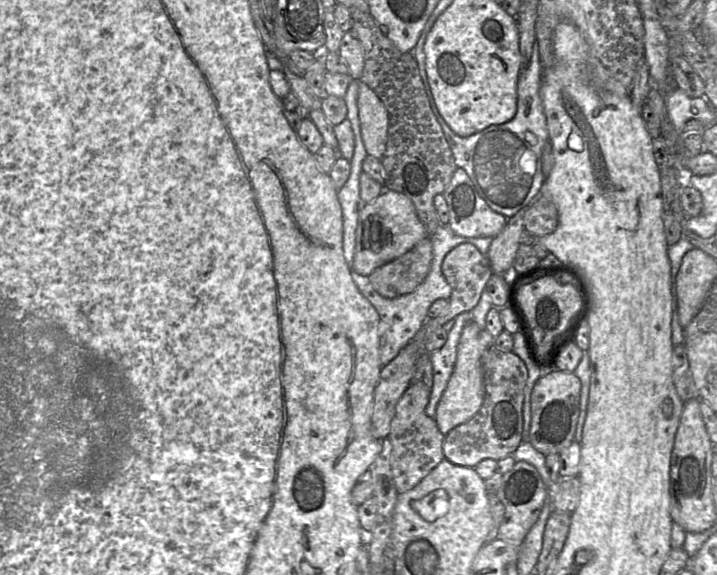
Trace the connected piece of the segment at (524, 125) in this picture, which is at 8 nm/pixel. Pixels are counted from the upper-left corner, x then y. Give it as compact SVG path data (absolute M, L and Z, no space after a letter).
M427 25L422 30L412 54L418 64L430 107L441 125L457 167L467 172L478 193L492 210L510 218L536 199L545 181L542 155L548 142L548 128L540 96L542 65L538 41L535 41L531 59L518 78L516 115L506 123L491 125L471 136L461 137L453 132L440 115L429 87L424 53L427 35L423 35L426 27Z

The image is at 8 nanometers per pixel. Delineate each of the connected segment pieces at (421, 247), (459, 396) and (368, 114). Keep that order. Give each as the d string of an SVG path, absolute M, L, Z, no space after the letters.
M426 237L410 251L378 267L367 277L381 296L397 298L421 285L430 271L432 258L432 242Z
M474 321L465 326L458 346L454 371L436 409L435 420L444 435L469 421L480 410L485 397L482 358L490 346L495 346L495 338L486 328L481 328Z
M359 83L357 107L361 137L368 155L381 159L385 149L389 127L388 112L376 95L365 83Z

